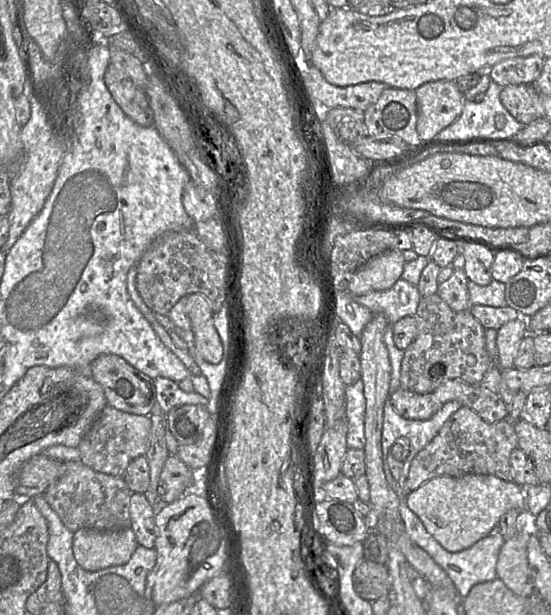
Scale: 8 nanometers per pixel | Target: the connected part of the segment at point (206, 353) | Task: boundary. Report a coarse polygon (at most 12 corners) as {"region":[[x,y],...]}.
{"region":[[187,296],[195,348],[205,361],[218,364],[223,347],[209,300]]}

